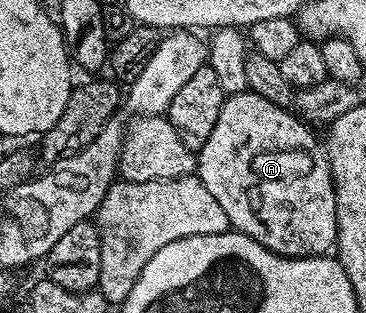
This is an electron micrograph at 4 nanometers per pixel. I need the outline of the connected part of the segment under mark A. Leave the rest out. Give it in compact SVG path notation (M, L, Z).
M239 92L227 97L218 114L218 122L214 122L214 134L202 146L198 153L198 175L201 182L218 198L222 210L226 210L226 218L229 225L237 232L244 232L250 238L254 238L262 246L266 246L279 256L322 256L333 251L336 242L336 187L332 185L332 171L328 165L325 149L316 141L313 129L299 115L293 114L287 108L279 108L274 102L266 102L266 98L259 96L257 92Z

